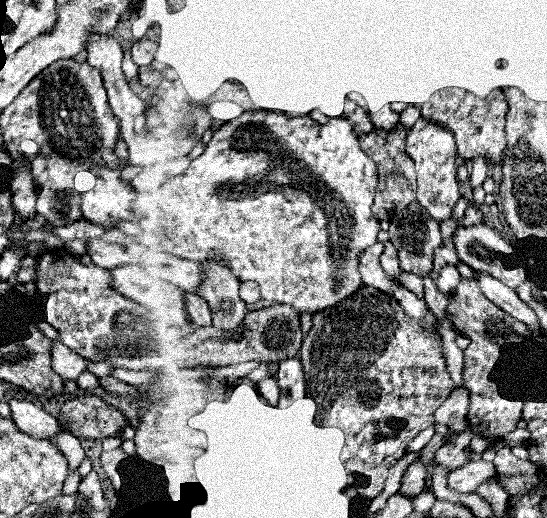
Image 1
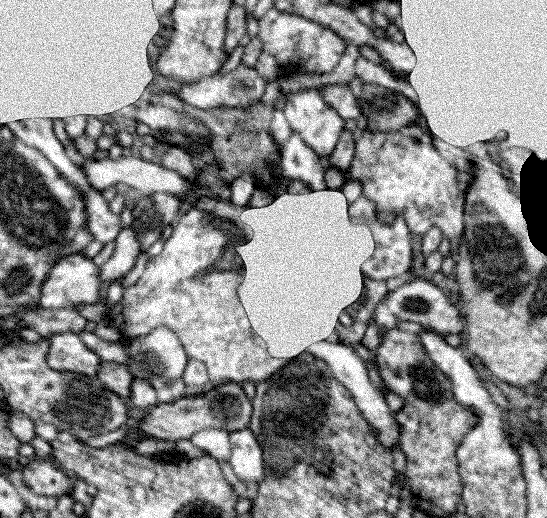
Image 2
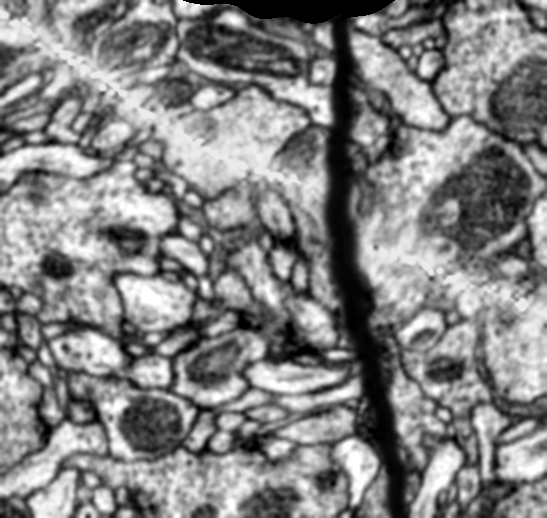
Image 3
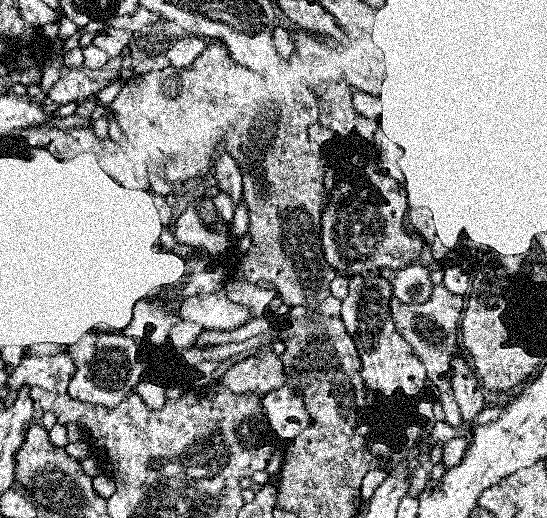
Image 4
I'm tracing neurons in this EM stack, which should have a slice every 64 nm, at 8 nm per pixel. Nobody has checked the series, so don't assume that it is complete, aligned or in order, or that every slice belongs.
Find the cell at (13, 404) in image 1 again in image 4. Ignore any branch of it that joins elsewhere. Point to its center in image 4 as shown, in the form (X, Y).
(12, 505)

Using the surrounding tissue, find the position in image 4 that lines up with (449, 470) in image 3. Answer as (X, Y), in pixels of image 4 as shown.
(430, 444)

